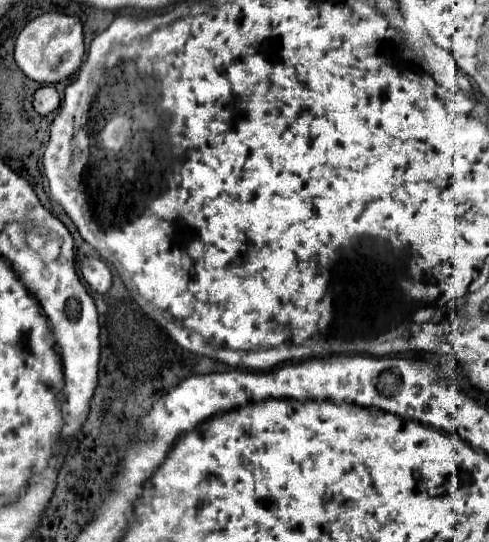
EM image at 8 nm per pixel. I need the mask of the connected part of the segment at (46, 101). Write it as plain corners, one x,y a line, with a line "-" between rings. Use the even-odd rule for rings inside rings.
46,85
46,87
40,87
34,93
32,105
34,105
34,109
40,115
48,115
48,113
52,113
60,105
60,97
58,97
58,93
56,93
56,89
52,85

